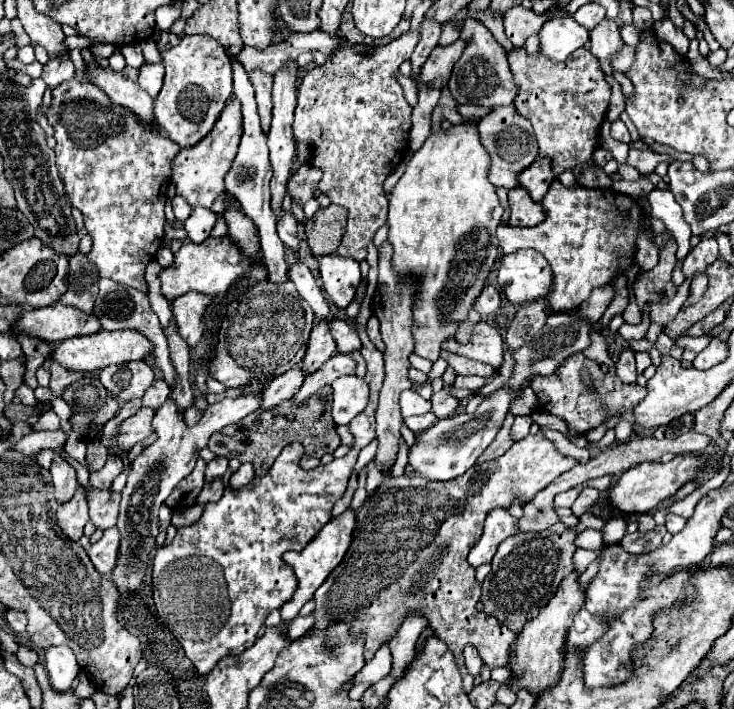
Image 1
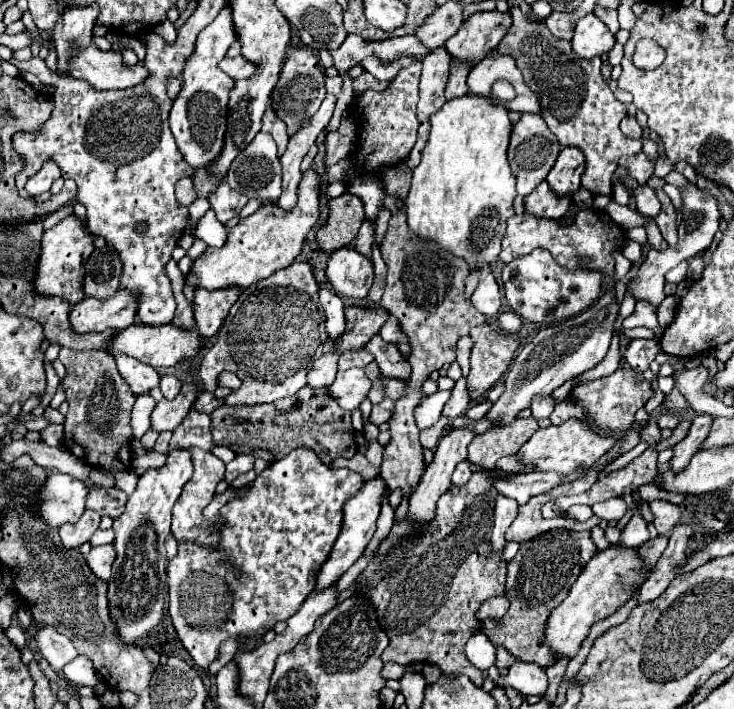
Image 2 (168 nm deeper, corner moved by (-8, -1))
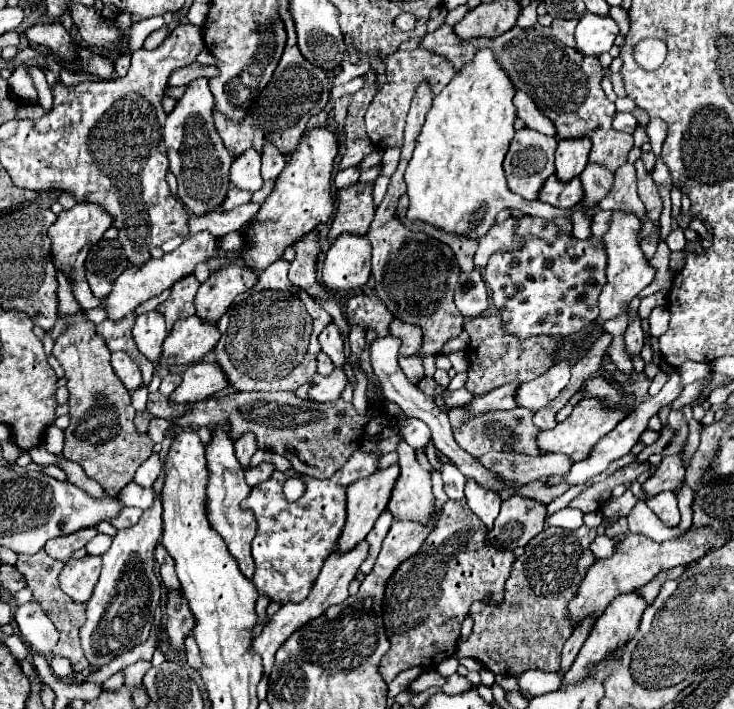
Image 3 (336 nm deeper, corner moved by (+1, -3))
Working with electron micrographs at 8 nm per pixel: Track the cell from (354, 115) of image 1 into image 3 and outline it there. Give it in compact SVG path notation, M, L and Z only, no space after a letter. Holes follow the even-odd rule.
M417 48L411 52L403 52L397 50L393 54L387 54L381 58L381 62L385 64L385 84L376 94L375 100L371 102L367 114L365 114L365 124L367 124L367 136L371 138L375 148L391 148L403 146L403 128L405 128L405 116L409 112L411 106L411 98L417 90L421 82L427 82L431 92L436 96L447 86L449 80L455 74L455 68L451 62L447 62L445 58L425 50L425 48Z

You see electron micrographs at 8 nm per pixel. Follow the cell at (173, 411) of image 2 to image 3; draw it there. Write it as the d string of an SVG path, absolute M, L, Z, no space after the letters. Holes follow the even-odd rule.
M203 360L203 362L191 364L185 370L183 382L171 394L171 402L187 404L187 402L205 400L227 386L229 386L229 380L225 378L225 374L221 374L221 366L217 366L217 362Z

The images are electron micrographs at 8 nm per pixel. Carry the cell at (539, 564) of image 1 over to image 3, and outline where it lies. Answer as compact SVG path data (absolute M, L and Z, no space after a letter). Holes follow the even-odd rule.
M547 526L527 546L525 554L513 564L511 576L505 582L505 600L497 608L475 602L471 618L475 622L467 642L457 646L457 658L475 658L493 674L519 678L527 670L557 672L561 666L561 650L571 636L569 626L569 598L577 594L577 586L585 570L595 562L589 548L597 536L595 528L581 526L577 530L563 530Z

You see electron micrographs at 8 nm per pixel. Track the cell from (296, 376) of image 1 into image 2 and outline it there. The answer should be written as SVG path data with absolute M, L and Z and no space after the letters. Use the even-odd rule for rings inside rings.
M324 352L324 354L318 358L318 362L314 362L312 370L306 374L308 386L310 386L310 388L312 388L312 386L316 386L316 388L326 388L326 386L330 386L330 384L334 382L334 378L336 378L336 372L338 372L336 362L338 362L338 354L334 356L332 352Z

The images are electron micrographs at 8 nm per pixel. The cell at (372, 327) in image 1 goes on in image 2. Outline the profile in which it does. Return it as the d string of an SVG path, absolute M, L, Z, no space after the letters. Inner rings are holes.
M390 316L390 318L386 320L386 324L382 326L380 338L382 338L382 340L386 340L386 342L390 342L390 344L396 344L396 346L398 346L398 350L400 350L404 356L408 356L408 354L410 354L408 338L406 338L406 336L404 336L404 332L400 330L398 320L396 320L394 316Z

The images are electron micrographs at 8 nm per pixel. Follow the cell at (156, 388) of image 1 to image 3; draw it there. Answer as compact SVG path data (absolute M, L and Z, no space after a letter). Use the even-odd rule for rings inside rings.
M167 374L167 376L161 380L159 392L165 394L165 396L169 396L179 384L181 384L181 374Z

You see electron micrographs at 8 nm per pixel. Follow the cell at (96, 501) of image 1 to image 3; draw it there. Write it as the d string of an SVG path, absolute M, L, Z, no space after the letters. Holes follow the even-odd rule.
M123 508L123 512L115 520L111 520L111 524L115 528L129 528L129 526L133 526L133 524L139 522L141 514L143 514L141 508Z

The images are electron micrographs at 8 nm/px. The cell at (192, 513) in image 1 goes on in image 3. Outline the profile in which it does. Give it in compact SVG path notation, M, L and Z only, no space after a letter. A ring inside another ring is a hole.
M217 426L211 432L211 440L205 446L205 458L207 470L209 470L209 482L207 482L207 520L215 532L223 536L227 542L227 548L231 556L237 560L239 570L243 572L245 578L253 580L253 556L251 556L251 540L255 538L257 532L257 522L253 518L251 510L241 508L241 502L245 496L249 496L251 486L245 482L245 470L241 474L239 460L235 458L233 450L233 440L229 438L229 426Z

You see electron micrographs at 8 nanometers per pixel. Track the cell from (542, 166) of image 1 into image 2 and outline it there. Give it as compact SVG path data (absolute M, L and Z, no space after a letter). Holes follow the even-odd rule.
M562 148L554 170L546 176L546 182L558 196L574 196L580 190L580 176L584 172L584 156L578 148Z

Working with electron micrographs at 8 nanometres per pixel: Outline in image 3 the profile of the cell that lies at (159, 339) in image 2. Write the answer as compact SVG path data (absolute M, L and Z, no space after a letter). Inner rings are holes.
M197 314L183 318L165 338L163 356L159 364L171 366L171 364L199 362L207 352L213 350L219 338L221 332L217 330L217 324L207 324Z

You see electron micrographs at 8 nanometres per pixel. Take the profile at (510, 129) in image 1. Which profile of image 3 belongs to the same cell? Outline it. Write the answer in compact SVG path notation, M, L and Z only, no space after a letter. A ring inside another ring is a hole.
M531 128L519 130L505 156L505 176L507 176L509 190L527 200L535 200L541 186L545 184L545 180L551 174L555 174L555 148L557 148L557 138L545 136Z

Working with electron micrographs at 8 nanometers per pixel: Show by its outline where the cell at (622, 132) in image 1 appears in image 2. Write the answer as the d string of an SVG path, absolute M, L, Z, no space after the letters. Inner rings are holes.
M624 118L620 122L620 128L622 128L622 134L628 138L640 138L642 136L642 128L638 126L636 118Z

